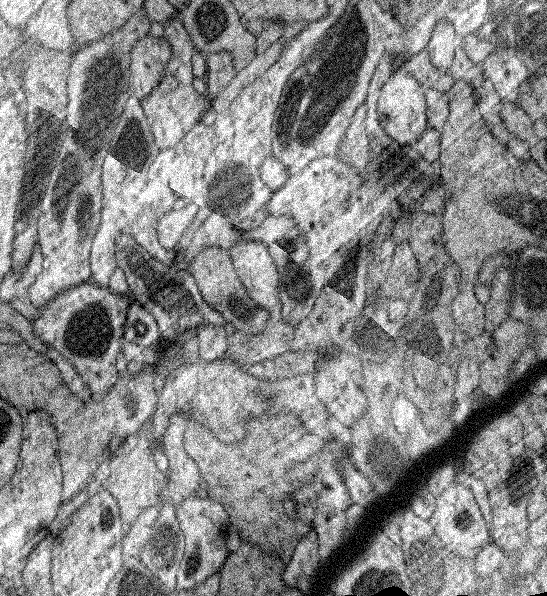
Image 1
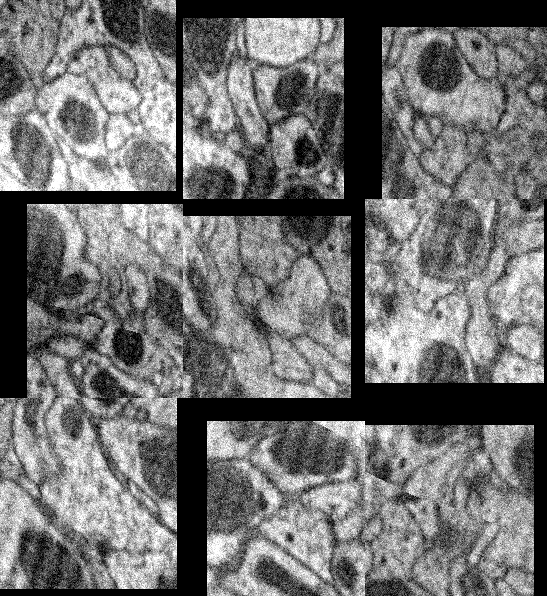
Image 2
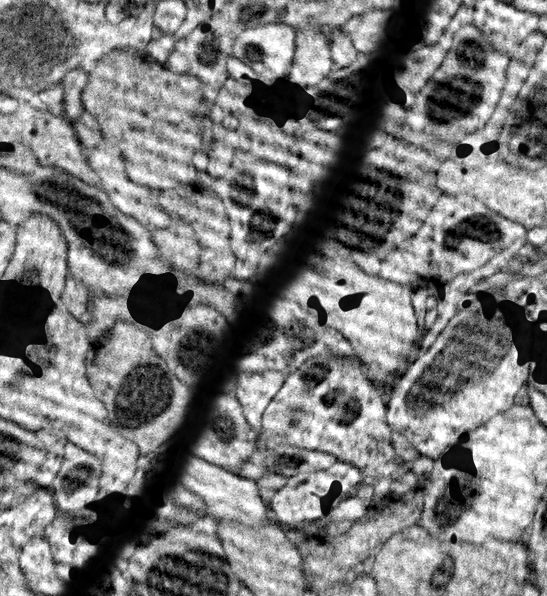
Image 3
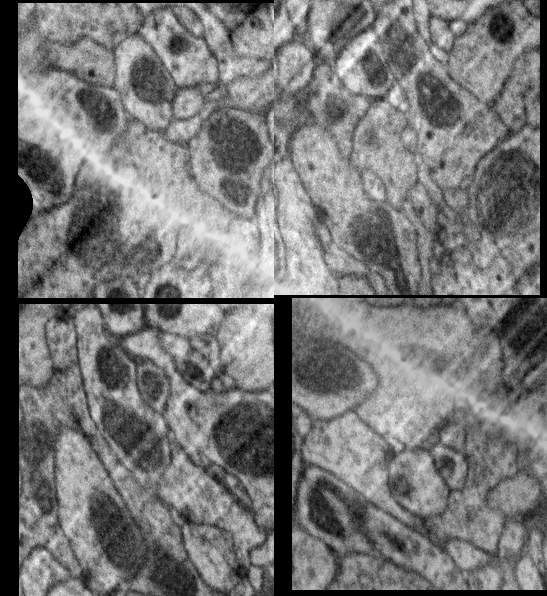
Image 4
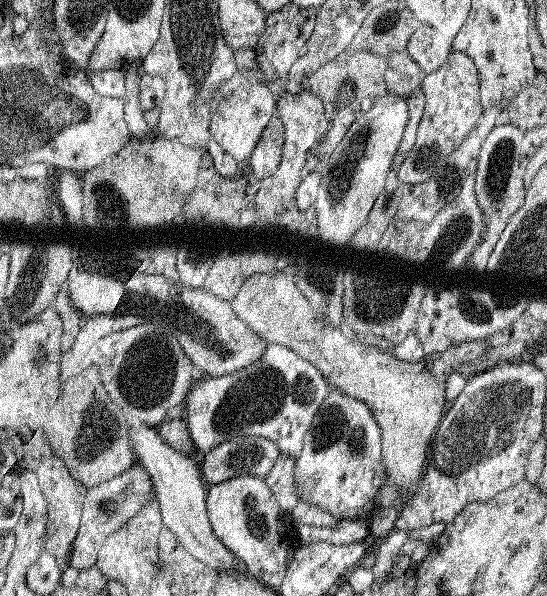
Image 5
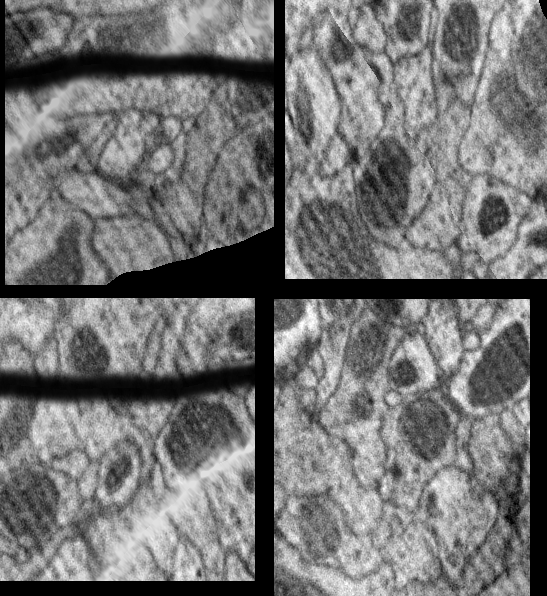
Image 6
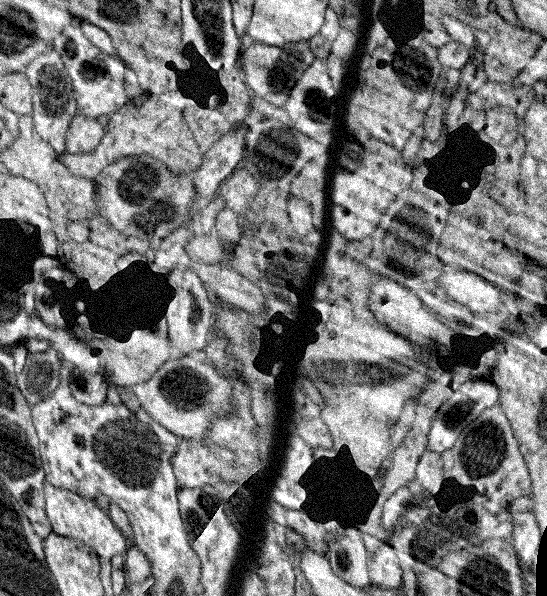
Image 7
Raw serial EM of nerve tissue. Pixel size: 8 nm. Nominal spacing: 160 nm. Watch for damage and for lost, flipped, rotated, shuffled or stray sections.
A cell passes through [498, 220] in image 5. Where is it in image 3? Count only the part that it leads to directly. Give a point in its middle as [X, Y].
[496, 23]

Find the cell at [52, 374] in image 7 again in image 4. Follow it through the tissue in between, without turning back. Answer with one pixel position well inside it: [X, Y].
[153, 380]

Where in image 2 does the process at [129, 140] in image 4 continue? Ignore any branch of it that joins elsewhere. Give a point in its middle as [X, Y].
[171, 320]

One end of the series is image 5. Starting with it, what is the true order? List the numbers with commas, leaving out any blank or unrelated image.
5, 3, 6, 2, 4, 7, 1

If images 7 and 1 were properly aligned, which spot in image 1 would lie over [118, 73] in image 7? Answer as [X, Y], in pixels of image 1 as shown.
[229, 541]

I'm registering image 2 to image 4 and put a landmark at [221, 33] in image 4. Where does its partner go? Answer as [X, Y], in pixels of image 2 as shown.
[146, 67]

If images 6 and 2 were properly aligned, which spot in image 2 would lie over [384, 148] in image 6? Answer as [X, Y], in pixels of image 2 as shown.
[164, 290]

